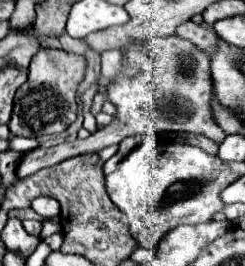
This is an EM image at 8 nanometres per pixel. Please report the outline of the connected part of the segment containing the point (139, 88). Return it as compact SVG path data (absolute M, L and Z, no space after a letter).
M176 34L168 38L156 38L150 44L126 44L122 48L124 60L120 74L106 86L108 100L116 106L116 114L112 124L96 130L86 140L72 140L52 148L36 148L32 152L22 154L16 166L16 176L26 178L36 174L46 166L54 166L66 158L78 154L100 152L110 144L120 144L128 136L138 134L160 134L160 132L188 132L202 134L216 144L222 144L226 134L214 122L214 114L210 108L212 100L212 78L210 78L210 56L196 48L192 42L178 38Z

